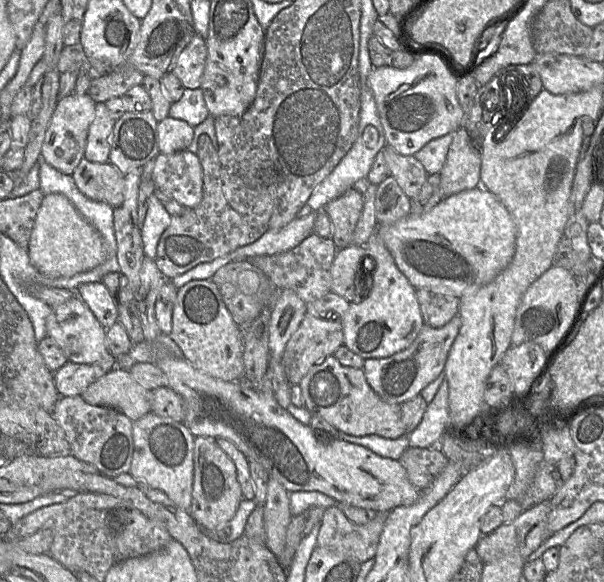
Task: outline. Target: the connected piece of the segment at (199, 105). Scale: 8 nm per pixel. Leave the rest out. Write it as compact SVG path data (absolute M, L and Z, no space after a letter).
M184 88L182 97L170 104L168 116L181 119L191 127L203 122L209 113L200 88Z

